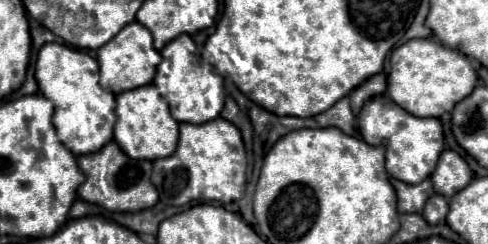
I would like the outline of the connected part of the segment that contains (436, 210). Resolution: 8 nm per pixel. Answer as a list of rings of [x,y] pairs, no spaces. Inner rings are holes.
[[[433,195],[429,197],[429,201],[425,203],[425,211],[423,211],[423,217],[429,225],[437,225],[437,223],[443,223],[445,217],[447,217],[447,211],[449,211],[449,203],[445,197],[441,195]]]

